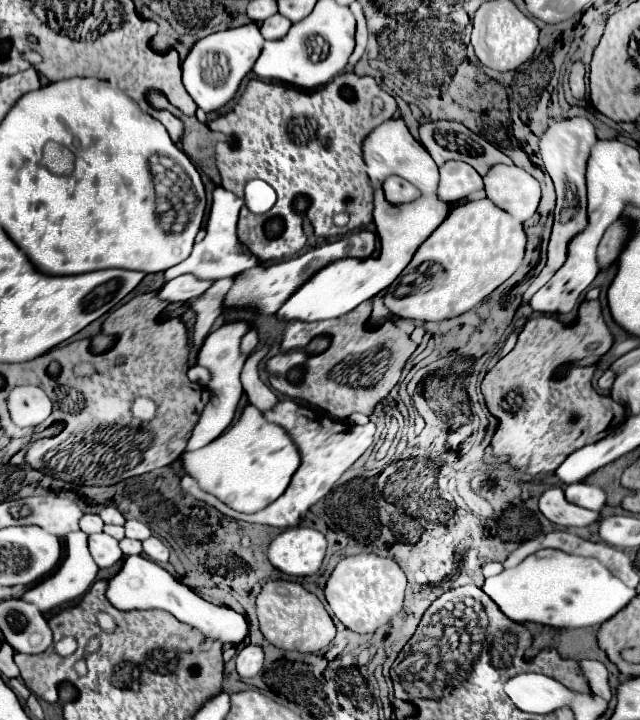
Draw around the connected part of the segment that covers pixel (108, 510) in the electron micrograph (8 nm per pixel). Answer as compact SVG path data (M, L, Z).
M108 505L108 507L104 507L100 513L98 513L100 517L102 517L102 521L104 523L114 523L114 525L124 525L124 517L122 517L122 513L116 509L116 507L112 507L112 505Z

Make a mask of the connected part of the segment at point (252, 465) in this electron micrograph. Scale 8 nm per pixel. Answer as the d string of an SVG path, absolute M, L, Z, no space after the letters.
M246 405L234 427L230 427L224 435L220 435L216 441L208 443L200 451L182 453L182 461L184 461L186 473L194 477L206 493L218 497L222 503L226 503L228 507L240 513L256 513L268 507L272 501L276 501L286 491L292 475L300 467L300 451L290 439L290 435L280 425L268 423L260 409Z

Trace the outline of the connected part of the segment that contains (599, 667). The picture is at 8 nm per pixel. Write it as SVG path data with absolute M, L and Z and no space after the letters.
M582 661L582 671L588 677L590 689L594 695L600 695L604 699L612 697L612 689L608 685L608 671L600 661Z

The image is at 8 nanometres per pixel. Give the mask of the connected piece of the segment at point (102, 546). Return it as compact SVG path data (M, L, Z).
M94 533L88 537L88 549L100 569L112 567L116 561L122 559L122 551L118 541L106 533Z

